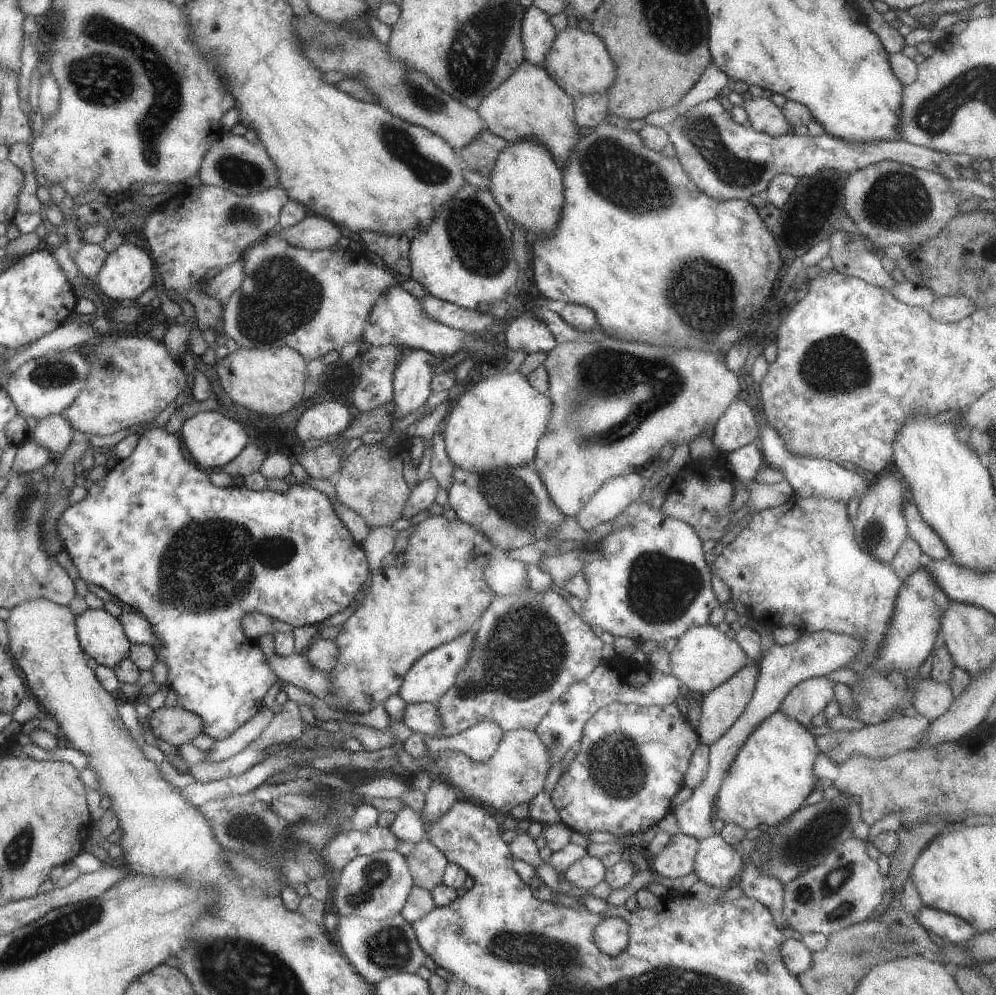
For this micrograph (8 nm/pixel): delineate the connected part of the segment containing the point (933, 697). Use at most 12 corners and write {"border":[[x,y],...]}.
{"border":[[919,682],[911,704],[932,721],[953,698],[946,684]]}

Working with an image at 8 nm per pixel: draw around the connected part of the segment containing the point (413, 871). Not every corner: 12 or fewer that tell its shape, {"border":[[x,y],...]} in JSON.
{"border":[[427,840],[404,859],[414,886],[428,891],[449,863]]}

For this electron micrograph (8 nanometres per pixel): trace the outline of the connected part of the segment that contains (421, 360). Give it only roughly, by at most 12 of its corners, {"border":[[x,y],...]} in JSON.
{"border":[[405,348],[392,372],[390,422],[425,404],[434,356]]}

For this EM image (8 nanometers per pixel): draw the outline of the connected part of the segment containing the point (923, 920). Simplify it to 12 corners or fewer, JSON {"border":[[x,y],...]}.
{"border":[[921,906],[925,931],[954,945],[977,933],[957,915]]}

